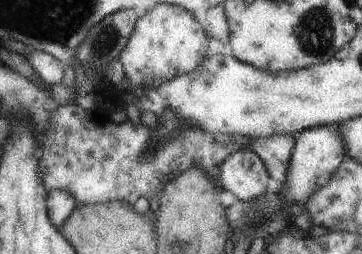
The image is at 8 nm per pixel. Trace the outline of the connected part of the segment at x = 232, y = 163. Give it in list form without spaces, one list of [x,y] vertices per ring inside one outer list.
[[[249,149],[230,154],[219,168],[221,188],[235,194],[240,201],[252,201],[267,190],[270,178],[264,162]]]

